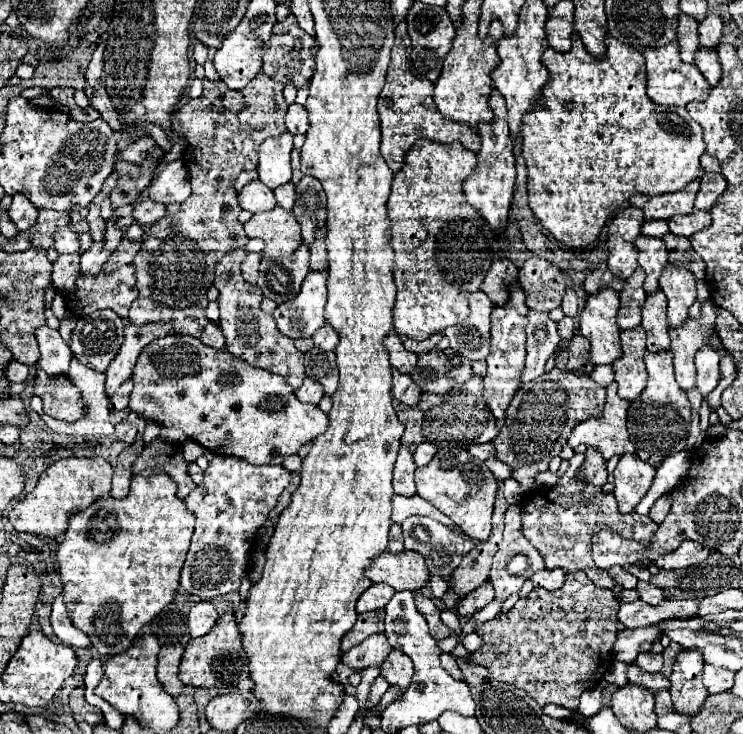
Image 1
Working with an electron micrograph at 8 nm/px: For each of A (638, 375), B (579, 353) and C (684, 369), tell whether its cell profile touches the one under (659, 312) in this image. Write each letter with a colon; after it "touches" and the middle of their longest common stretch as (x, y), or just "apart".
A: touches (646, 336)
B: apart
C: touches (670, 338)

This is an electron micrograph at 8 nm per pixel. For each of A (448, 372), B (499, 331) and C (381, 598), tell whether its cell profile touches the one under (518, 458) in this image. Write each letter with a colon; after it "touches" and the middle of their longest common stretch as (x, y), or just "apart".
A: apart
B: touches (511, 400)
C: apart

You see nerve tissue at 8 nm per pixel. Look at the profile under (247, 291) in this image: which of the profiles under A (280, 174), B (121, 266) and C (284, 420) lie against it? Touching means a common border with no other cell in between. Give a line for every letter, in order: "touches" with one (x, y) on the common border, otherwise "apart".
A: apart
B: apart
C: touches (260, 368)

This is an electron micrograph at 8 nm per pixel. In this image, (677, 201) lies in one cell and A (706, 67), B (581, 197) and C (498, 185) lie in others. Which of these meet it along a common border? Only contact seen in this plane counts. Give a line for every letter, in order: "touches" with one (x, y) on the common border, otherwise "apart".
A: apart
B: touches (664, 193)
C: apart

